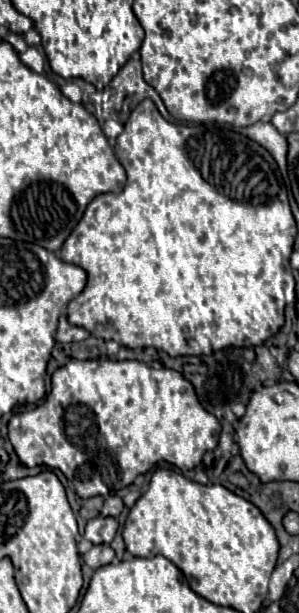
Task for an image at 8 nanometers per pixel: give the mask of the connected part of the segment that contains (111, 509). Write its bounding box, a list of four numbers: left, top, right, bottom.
[102,494,124,518]

